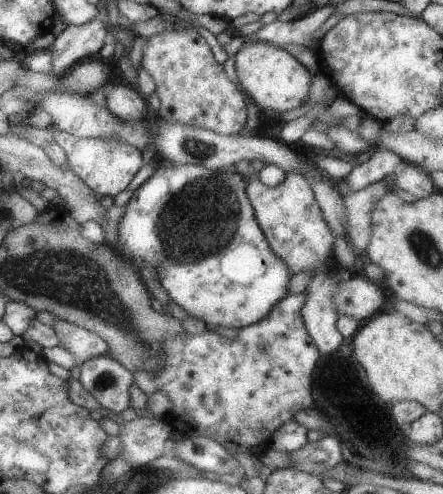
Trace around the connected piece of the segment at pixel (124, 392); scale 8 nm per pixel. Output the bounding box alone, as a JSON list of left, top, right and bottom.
[79,353,132,414]

